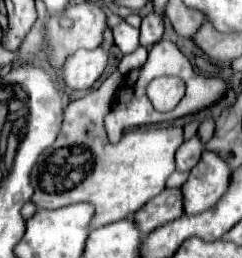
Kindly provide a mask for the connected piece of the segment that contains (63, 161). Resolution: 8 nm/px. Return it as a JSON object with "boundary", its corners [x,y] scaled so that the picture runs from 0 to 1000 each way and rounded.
{"boundary":[[[459,283],[409,345],[351,360],[351,376],[269,415],[260,500],[227,554],[161,601],[128,663],[128,725],[145,740],[128,779],[161,810],[244,810],[285,795],[285,779],[376,787],[393,802],[376,880],[417,880],[533,849],[616,771],[682,740],[682,702],[723,663],[723,585],[756,554],[756,500],[550,500],[517,508],[483,562],[450,562],[426,453],[450,430],[450,368],[475,360],[475,329],[483,283]]]}

